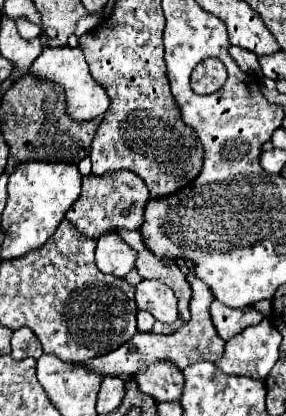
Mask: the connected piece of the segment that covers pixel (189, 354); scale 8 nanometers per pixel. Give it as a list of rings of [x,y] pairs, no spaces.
[[[186,261],[186,279],[192,285],[192,301],[190,301],[190,321],[184,323],[176,333],[170,335],[154,335],[154,333],[136,333],[130,341],[126,341],[122,347],[114,349],[112,353],[100,355],[96,359],[92,359],[88,365],[92,365],[94,369],[100,369],[104,375],[118,375],[118,373],[126,373],[132,375],[136,373],[136,369],[140,369],[140,365],[148,365],[148,361],[172,361],[176,363],[178,369],[186,369],[192,363],[198,361],[218,361],[224,353],[224,339],[220,339],[220,335],[216,333],[216,327],[210,319],[210,303],[214,301],[214,293],[212,289],[194,275],[194,263]]]

